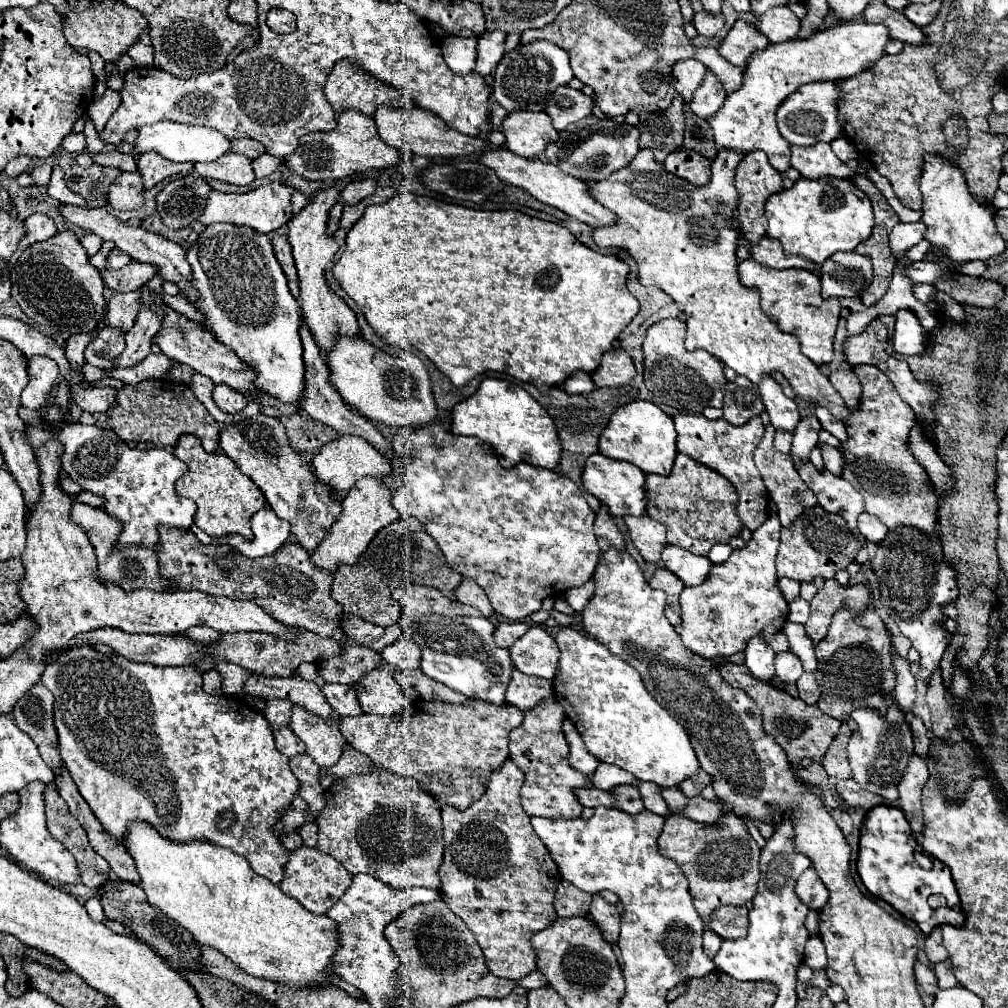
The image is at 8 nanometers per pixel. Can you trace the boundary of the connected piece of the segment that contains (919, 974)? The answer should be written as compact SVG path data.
M916 964L914 966L914 970L916 970L916 982L920 984L920 988L924 990L924 992L928 992L928 994L936 994L940 988L938 988L938 978L936 978L936 974L932 972L932 968L928 968L928 966L924 966L924 964Z

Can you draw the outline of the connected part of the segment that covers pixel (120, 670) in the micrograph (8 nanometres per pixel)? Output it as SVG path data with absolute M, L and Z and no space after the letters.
M70 648L66 650L66 654L62 654L62 658L58 658L58 662L52 662L50 666L46 666L46 670L40 676L40 682L54 694L54 722L56 722L56 730L58 730L58 748L60 748L60 756L72 776L72 780L78 786L78 792L82 794L82 798L88 802L88 806L92 808L92 812L96 814L96 818L102 822L102 826L106 828L106 832L110 832L116 840L120 840L124 844L124 832L126 832L126 824L134 818L146 820L150 822L162 836L166 838L174 838L176 842L182 840L208 840L214 842L218 846L230 848L232 852L244 856L250 862L250 868L268 878L270 882L278 884L284 876L284 862L288 860L288 852L284 850L284 846L280 844L280 840L272 834L272 824L278 818L278 812L290 804L290 800L296 796L298 792L298 780L296 776L290 772L288 766L288 758L284 754L280 754L274 746L274 736L272 730L268 726L268 720L250 708L250 704L246 706L246 702L242 698L226 698L226 696L212 696L206 694L202 690L202 672L194 666L174 666L174 668L160 668L160 666L152 666L152 664L138 664L138 662L130 662L122 656L104 656L94 648Z

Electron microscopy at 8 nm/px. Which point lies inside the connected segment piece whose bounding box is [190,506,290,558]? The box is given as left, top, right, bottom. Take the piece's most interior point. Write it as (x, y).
(270, 532)

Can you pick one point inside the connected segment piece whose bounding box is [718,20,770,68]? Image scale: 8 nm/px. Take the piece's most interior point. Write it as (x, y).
(744, 39)

